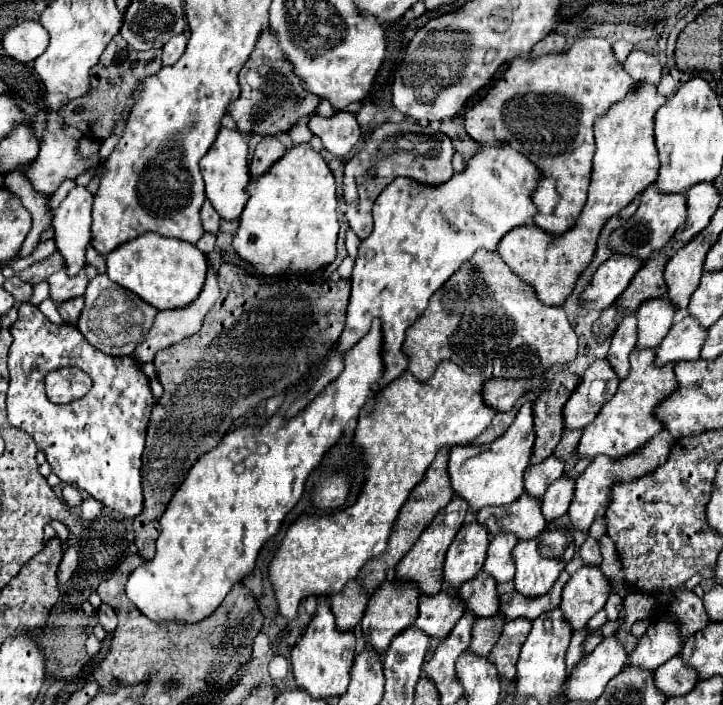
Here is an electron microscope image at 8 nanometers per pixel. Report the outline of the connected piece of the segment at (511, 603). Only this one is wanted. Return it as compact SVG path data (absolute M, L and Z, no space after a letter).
M564 571L554 587L542 595L542 597L526 597L526 595L520 595L518 591L514 593L504 593L502 599L500 599L500 609L504 611L506 615L506 621L512 621L512 619L518 619L518 617L526 617L526 619L536 619L538 615L546 613L546 611L552 611L560 605L560 597L562 597L562 587L564 583L570 579L570 575Z

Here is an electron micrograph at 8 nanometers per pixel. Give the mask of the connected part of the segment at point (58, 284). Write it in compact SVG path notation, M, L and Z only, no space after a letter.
M60 269L58 273L52 273L46 281L50 285L50 299L54 303L62 303L62 301L68 301L74 297L82 297L86 291L86 285L88 285L84 269L76 277L68 277L66 271Z

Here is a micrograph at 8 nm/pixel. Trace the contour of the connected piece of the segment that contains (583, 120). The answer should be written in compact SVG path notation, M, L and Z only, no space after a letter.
M582 37L566 53L542 55L540 59L516 59L502 79L466 113L466 131L480 145L508 143L520 151L540 171L532 203L536 203L534 223L560 235L568 231L582 207L590 185L594 155L594 119L612 103L624 99L634 81L614 57L606 39Z

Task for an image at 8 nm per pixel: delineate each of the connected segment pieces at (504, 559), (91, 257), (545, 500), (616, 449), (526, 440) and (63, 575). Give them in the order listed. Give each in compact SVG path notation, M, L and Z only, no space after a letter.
M496 535L490 539L484 571L494 575L498 583L512 581L514 579L514 561L512 561L512 549L516 545L516 535Z
M88 247L88 265L94 265L98 273L106 273L106 261L100 253L96 253L92 247Z
M560 477L556 483L552 483L542 497L542 515L546 517L546 521L554 521L562 517L570 507L572 495L574 495L572 479Z
M636 347L630 355L630 373L624 381L620 381L616 395L610 399L608 405L596 415L596 419L584 427L582 439L578 445L578 457L590 457L596 455L610 455L612 459L620 459L624 455L630 455L638 447L642 447L648 439L652 439L656 433L664 429L664 423L656 419L656 407L670 397L678 387L674 365L666 363L662 367L656 365L656 349L640 349Z
M526 401L514 423L508 427L508 431L498 437L492 447L480 455L472 455L472 447L452 447L450 453L450 463L448 463L448 473L452 487L458 495L462 495L468 505L478 511L480 507L498 507L506 503L514 503L524 493L524 473L530 465L532 457L532 447L534 447L534 419L532 419L532 403Z
M68 547L64 551L64 557L62 557L62 563L60 563L60 569L58 569L58 583L66 583L72 573L76 571L78 567L78 553L74 547Z

